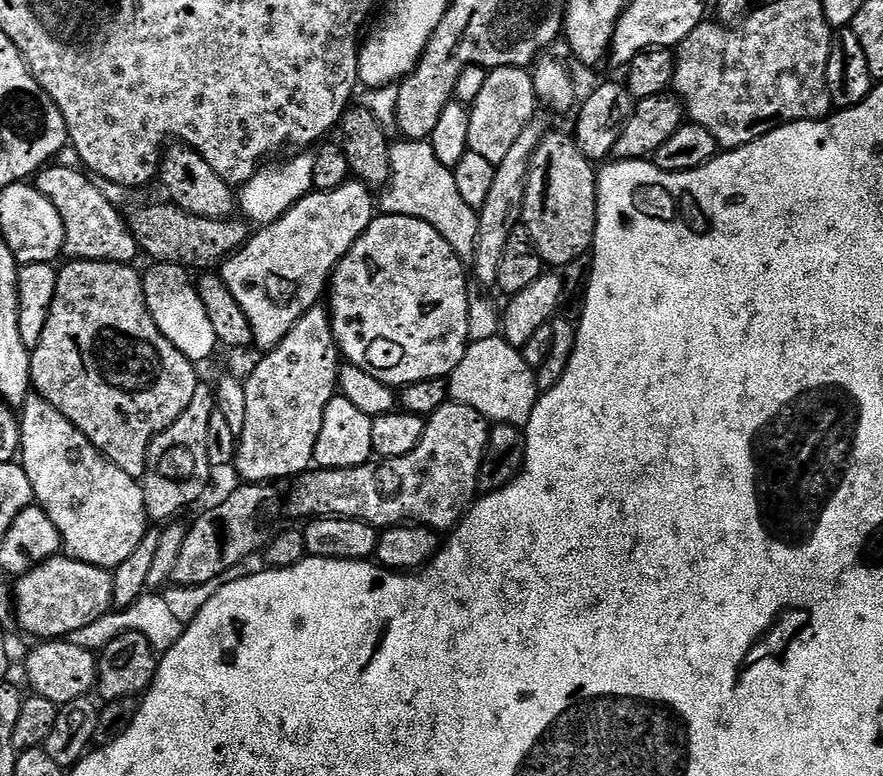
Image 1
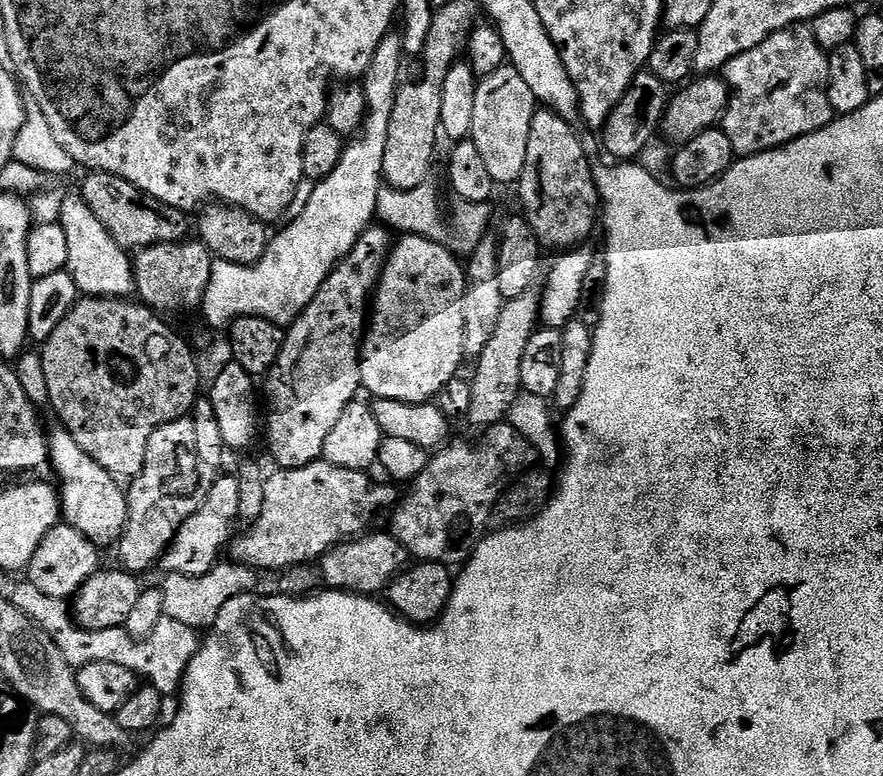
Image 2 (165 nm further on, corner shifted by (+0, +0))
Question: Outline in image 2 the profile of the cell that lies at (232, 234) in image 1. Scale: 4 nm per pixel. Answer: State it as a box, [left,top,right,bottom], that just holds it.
[78,171,190,250]

